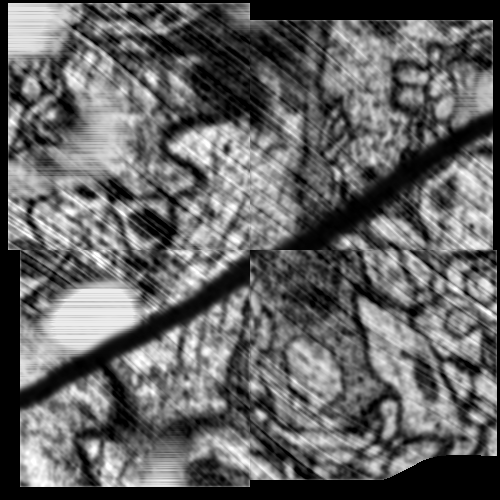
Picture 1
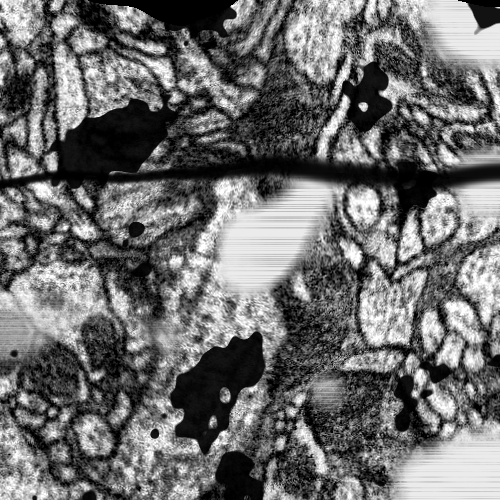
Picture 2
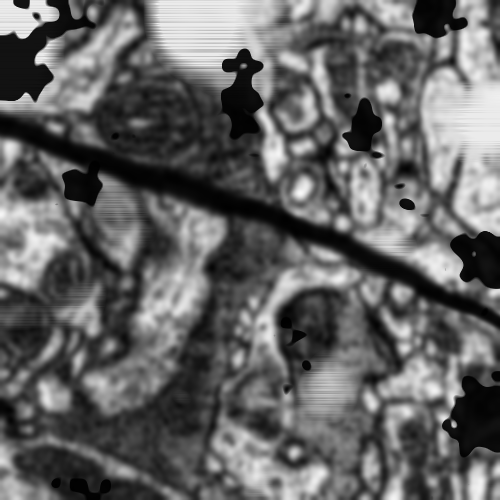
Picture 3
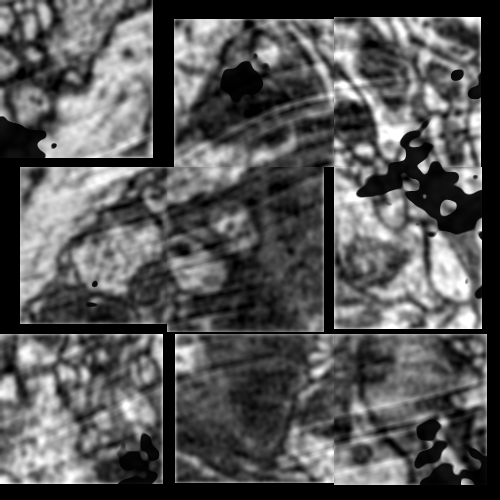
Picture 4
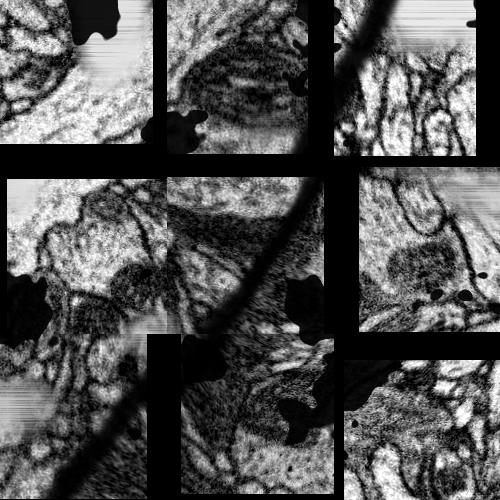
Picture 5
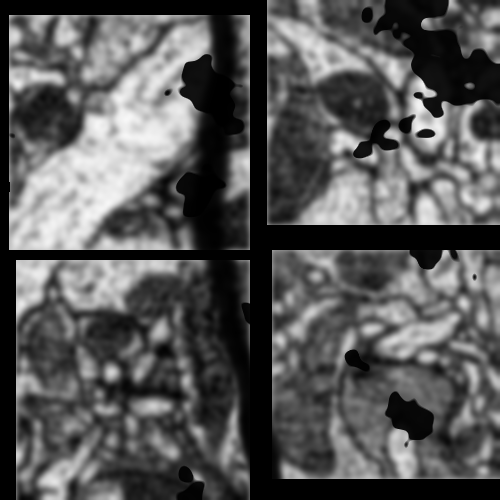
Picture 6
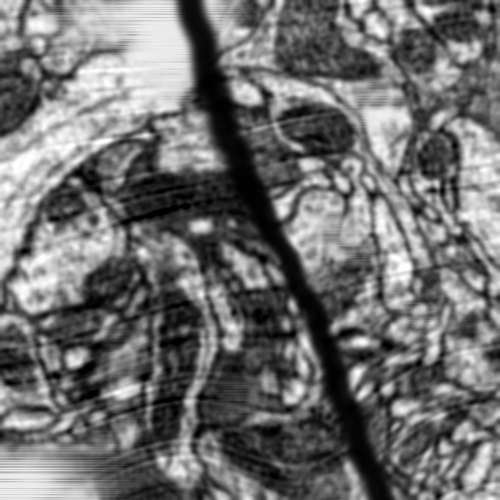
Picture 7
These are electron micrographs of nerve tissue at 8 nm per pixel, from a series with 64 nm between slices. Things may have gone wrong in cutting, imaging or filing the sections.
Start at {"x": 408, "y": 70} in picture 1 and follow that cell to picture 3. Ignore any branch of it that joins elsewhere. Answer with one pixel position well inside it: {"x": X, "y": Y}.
{"x": 286, "y": 59}

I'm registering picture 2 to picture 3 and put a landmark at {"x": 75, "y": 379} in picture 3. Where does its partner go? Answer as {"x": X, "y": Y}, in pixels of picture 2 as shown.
{"x": 120, "y": 438}

